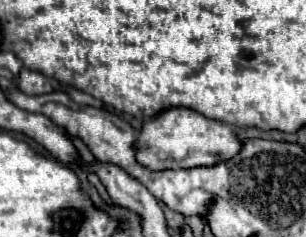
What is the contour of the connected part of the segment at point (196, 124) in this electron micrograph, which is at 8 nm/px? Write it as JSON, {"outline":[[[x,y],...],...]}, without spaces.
{"outline":[[[170,107],[142,123],[138,139],[134,143],[136,161],[150,169],[150,171],[164,171],[164,169],[190,169],[190,167],[204,167],[214,165],[224,159],[232,159],[238,155],[242,143],[238,141],[234,129],[230,125],[212,121],[192,109],[184,107]]]}

